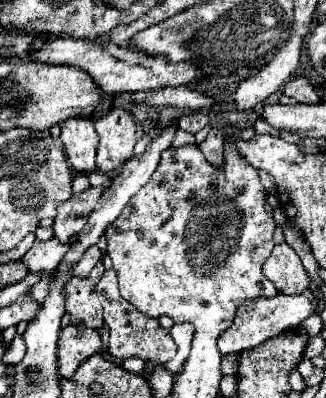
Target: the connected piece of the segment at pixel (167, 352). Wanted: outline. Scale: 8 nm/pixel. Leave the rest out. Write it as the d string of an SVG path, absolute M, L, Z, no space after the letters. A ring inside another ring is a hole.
M107 269L97 283L97 291L103 301L103 317L109 329L109 353L121 359L139 357L139 359L149 359L157 363L167 363L175 355L175 349L177 349L173 337L159 325L157 319L133 309L133 305L119 295L117 273L113 271L115 269Z

